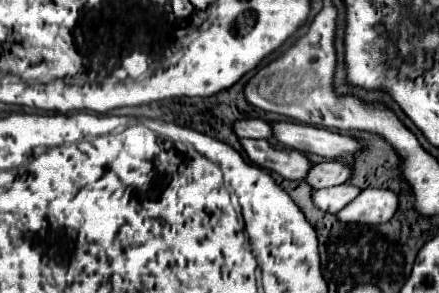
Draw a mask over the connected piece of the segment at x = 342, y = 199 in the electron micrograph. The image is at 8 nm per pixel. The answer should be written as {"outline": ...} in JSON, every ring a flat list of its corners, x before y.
{"outline":[[341,184,341,186,333,186,333,188,315,190,313,200,315,200,317,208,337,214,341,208,345,208,345,204,349,204,351,200,355,200,355,196,359,196,359,190,361,188,357,188,357,186]]}

